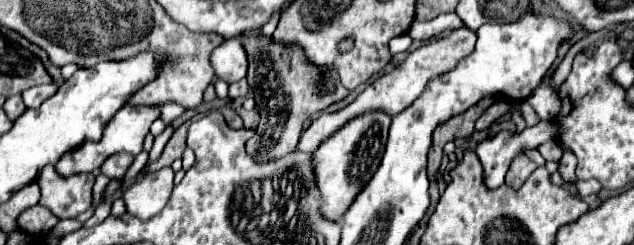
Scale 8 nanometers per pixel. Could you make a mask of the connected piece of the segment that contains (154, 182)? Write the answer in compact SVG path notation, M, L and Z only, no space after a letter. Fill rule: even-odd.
M170 167L146 175L142 181L134 183L122 195L126 211L142 221L154 217L168 203L172 187L174 187L174 171Z

